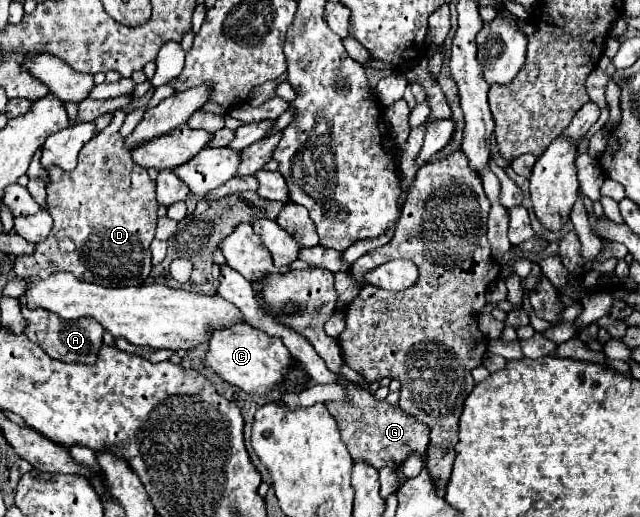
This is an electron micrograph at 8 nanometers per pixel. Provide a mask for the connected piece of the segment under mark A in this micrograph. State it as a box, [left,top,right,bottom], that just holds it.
[20,304,104,364]

